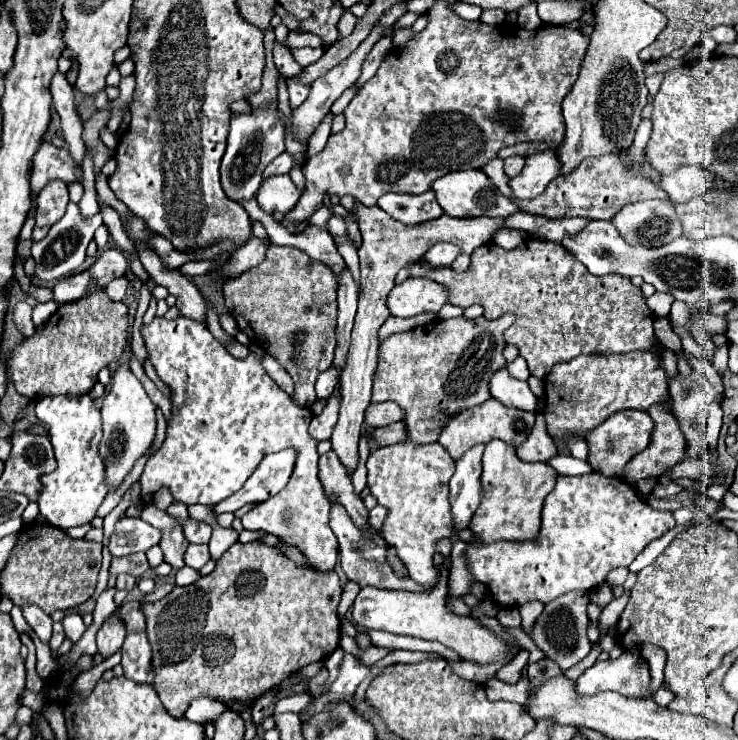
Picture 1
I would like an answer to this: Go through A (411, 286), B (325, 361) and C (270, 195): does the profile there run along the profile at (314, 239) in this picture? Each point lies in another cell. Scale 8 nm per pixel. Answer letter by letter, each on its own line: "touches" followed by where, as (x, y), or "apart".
A: apart
B: touches (307, 255)
C: touches (260, 208)

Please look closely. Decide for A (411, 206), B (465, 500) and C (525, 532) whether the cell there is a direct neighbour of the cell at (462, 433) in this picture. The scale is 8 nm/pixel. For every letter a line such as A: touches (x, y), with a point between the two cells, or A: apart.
A: apart
B: touches (469, 449)
C: touches (501, 440)

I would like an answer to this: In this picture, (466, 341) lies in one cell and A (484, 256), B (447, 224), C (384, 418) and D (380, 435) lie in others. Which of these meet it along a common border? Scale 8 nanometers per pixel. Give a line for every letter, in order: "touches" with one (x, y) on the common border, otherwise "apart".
A: touches (499, 317)
B: touches (374, 372)
C: touches (394, 403)
D: touches (405, 428)

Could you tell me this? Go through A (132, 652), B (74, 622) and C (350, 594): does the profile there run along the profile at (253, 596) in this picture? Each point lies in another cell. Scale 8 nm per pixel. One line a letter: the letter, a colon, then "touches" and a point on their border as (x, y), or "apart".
A: touches (151, 656)
B: apart
C: touches (338, 604)

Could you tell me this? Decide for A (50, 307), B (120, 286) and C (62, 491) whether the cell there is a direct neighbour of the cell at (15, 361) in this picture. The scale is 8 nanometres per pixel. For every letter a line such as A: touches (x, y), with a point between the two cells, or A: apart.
A: touches (50, 315)
B: touches (110, 297)
C: touches (62, 395)

